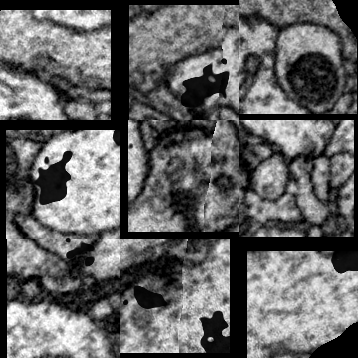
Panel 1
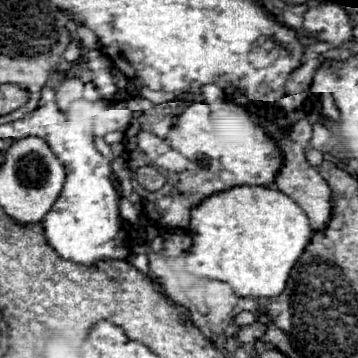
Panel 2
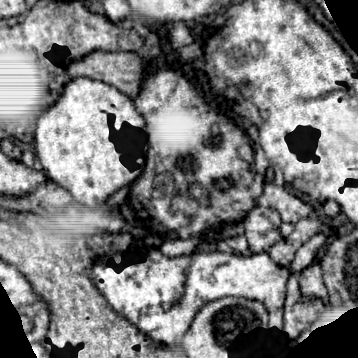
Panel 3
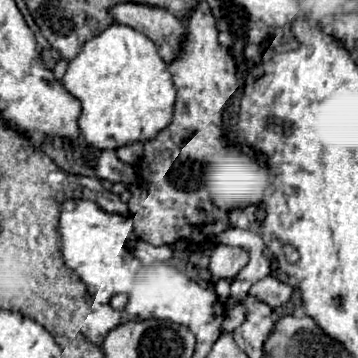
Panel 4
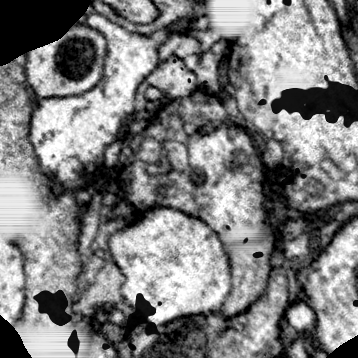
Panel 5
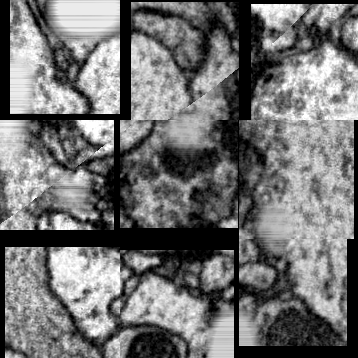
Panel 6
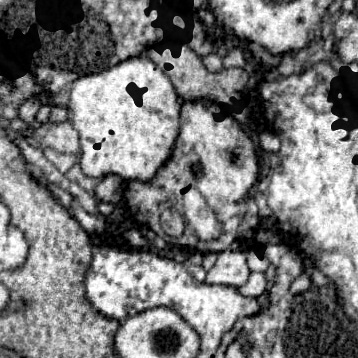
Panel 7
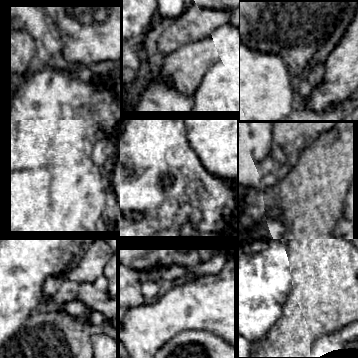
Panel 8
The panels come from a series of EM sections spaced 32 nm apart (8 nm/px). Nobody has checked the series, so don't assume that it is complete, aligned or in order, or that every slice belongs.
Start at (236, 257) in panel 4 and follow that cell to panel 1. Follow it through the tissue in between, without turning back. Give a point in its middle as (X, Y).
(268, 180)

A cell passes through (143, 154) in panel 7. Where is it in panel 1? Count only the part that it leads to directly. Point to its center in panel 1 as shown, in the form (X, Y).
(90, 180)

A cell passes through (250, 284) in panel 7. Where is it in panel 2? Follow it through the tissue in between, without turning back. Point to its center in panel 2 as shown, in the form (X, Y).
(71, 90)

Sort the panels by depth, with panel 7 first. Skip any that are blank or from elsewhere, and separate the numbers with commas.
7, 2, 5, 8, 3, 1, 6, 4

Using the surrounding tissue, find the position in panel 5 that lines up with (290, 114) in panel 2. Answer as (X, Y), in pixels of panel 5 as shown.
(292, 208)

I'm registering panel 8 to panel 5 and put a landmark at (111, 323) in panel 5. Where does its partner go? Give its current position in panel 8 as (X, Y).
(315, 91)

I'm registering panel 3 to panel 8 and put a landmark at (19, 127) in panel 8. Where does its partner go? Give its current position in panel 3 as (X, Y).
(312, 53)

